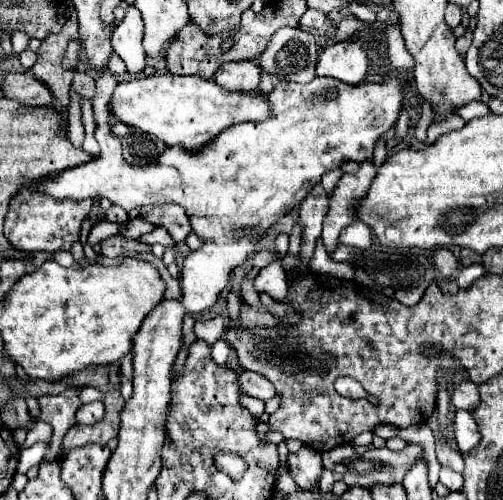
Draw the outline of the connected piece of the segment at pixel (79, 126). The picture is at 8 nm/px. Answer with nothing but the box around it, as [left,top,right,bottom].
[69,93,85,149]

